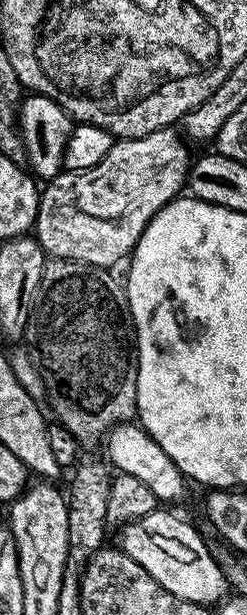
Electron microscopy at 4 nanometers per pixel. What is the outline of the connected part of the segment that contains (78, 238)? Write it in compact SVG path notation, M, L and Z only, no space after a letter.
M173 129L147 133L147 137L138 139L119 139L114 142L111 153L107 153L107 157L99 161L99 165L86 171L62 170L54 179L46 182L40 188L35 224L35 238L45 255L86 263L92 267L113 269L121 258L124 260L132 252L143 229L149 224L151 217L155 217L159 208L166 207L182 194L191 166L191 154L189 155L184 142L186 140Z

